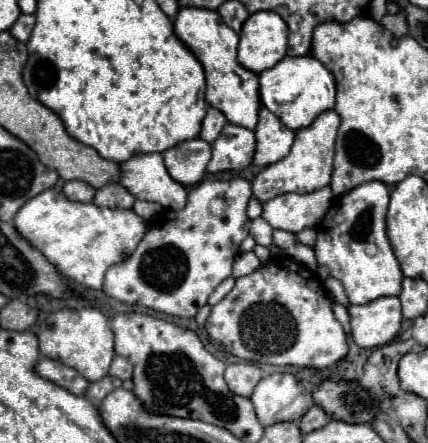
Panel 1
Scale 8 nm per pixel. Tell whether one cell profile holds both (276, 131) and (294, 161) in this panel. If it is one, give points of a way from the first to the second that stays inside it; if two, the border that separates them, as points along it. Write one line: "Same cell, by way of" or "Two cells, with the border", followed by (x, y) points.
Two cells, with the border (263, 168), (279, 162), (279, 160), (282, 160), (289, 154), (291, 146), (293, 146), (295, 141), (296, 131)

